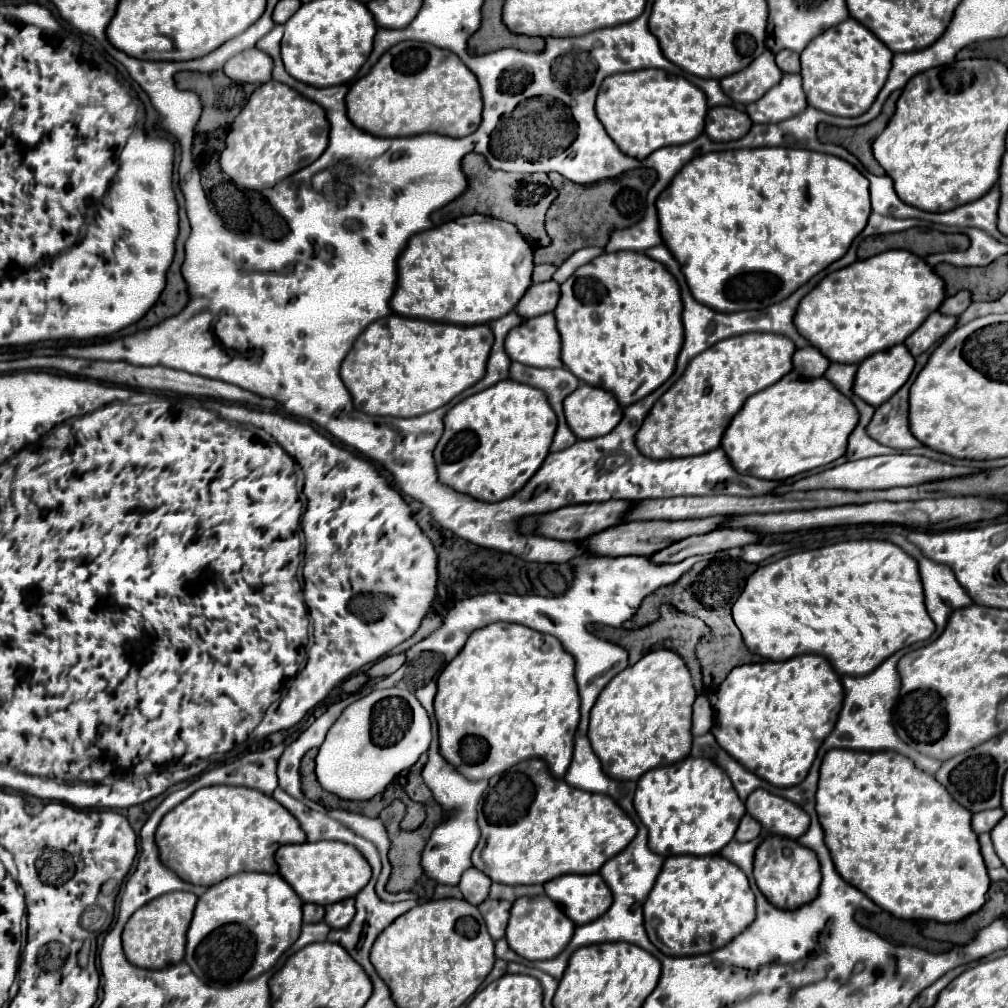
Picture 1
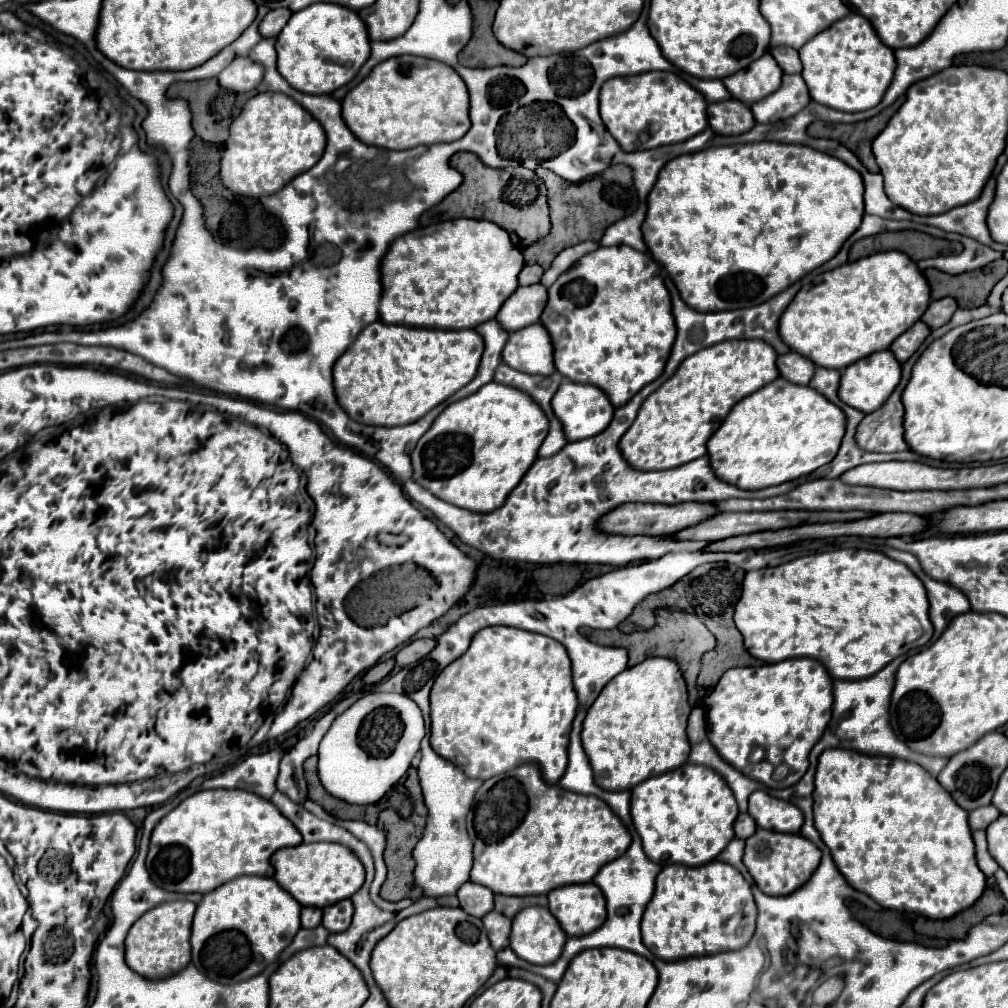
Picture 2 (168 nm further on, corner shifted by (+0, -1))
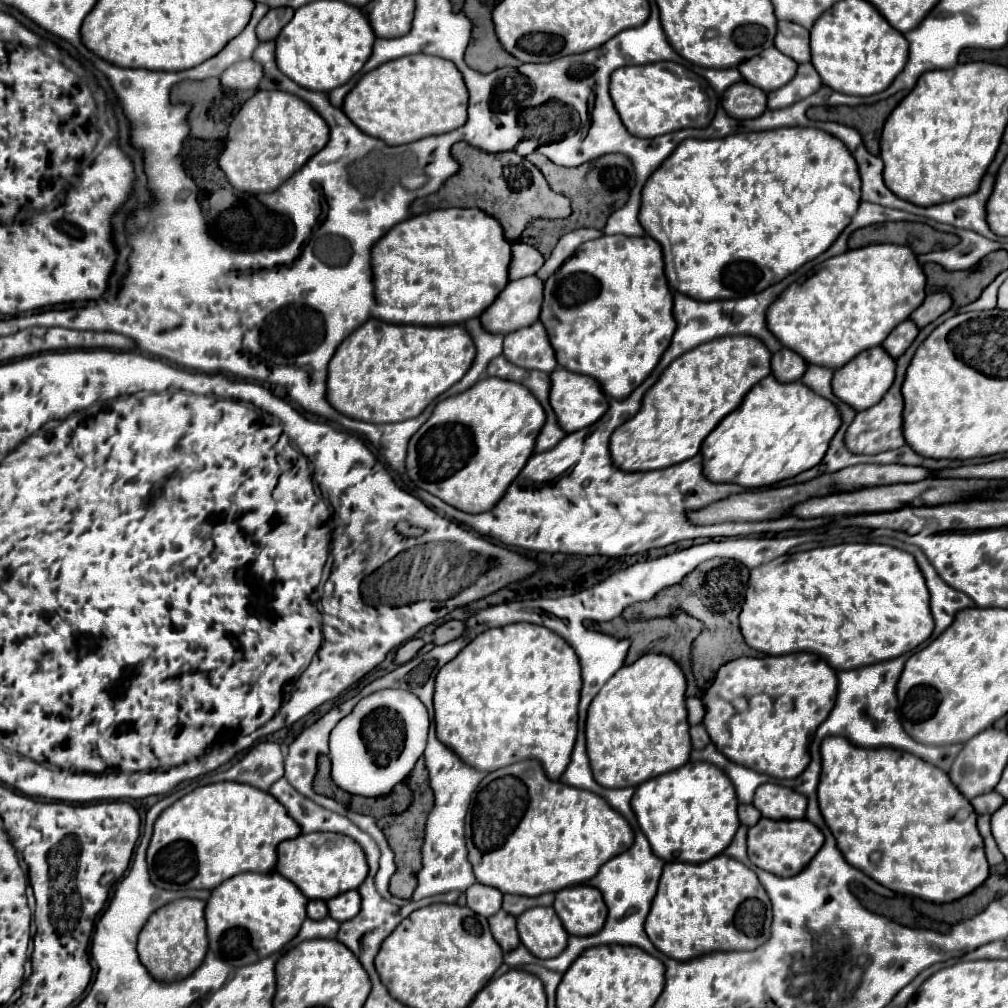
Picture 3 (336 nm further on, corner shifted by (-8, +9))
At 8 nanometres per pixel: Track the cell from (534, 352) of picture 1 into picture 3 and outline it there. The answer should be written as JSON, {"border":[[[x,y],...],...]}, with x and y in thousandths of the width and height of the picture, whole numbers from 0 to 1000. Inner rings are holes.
{"border":[[[536,319],[502,331],[500,333],[500,353],[502,357],[508,357],[508,361],[516,365],[536,367],[544,371],[554,363],[550,347],[544,339],[542,327]]]}

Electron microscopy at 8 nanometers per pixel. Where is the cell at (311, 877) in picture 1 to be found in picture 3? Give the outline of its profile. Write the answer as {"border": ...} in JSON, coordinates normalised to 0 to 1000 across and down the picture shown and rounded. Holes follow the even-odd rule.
{"border":[[[310,825],[282,833],[276,839],[274,865],[290,873],[304,891],[327,893],[339,885],[355,881],[365,867],[365,857],[359,841],[349,831],[333,825]]]}

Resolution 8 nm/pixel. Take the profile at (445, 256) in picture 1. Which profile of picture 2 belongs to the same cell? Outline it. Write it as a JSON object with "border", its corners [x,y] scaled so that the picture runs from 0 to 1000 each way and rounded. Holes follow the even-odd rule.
{"border":[[[454,216],[438,222],[409,228],[393,236],[379,256],[379,304],[377,317],[381,321],[403,321],[413,325],[458,327],[472,325],[478,319],[492,315],[498,302],[512,290],[514,272],[520,266],[518,250],[508,242],[504,230],[490,220]]]}

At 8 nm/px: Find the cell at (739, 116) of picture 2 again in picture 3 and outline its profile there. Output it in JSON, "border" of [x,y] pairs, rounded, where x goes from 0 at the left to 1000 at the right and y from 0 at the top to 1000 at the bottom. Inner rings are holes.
{"border":[[[734,79],[718,91],[716,105],[726,117],[750,117],[760,109],[760,91]]]}

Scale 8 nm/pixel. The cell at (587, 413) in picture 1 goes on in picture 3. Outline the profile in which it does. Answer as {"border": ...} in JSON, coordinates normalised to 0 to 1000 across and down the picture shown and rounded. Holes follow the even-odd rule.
{"border":[[[552,365],[548,371],[548,385],[546,385],[546,401],[552,409],[552,415],[556,417],[556,425],[560,429],[571,429],[585,421],[589,421],[601,407],[603,407],[603,395],[599,393],[595,381],[587,373],[563,369],[560,365]]]}

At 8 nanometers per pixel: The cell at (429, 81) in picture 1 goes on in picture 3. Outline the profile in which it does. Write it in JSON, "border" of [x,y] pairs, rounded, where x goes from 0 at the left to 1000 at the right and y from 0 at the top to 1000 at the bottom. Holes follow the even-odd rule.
{"border":[[[409,54],[389,62],[375,65],[373,69],[361,73],[357,81],[349,87],[349,91],[341,97],[341,113],[365,135],[377,137],[387,145],[393,143],[407,143],[417,137],[429,133],[442,133],[462,123],[462,107],[464,107],[464,89],[458,79],[454,67],[438,58],[423,56],[423,54]]]}

